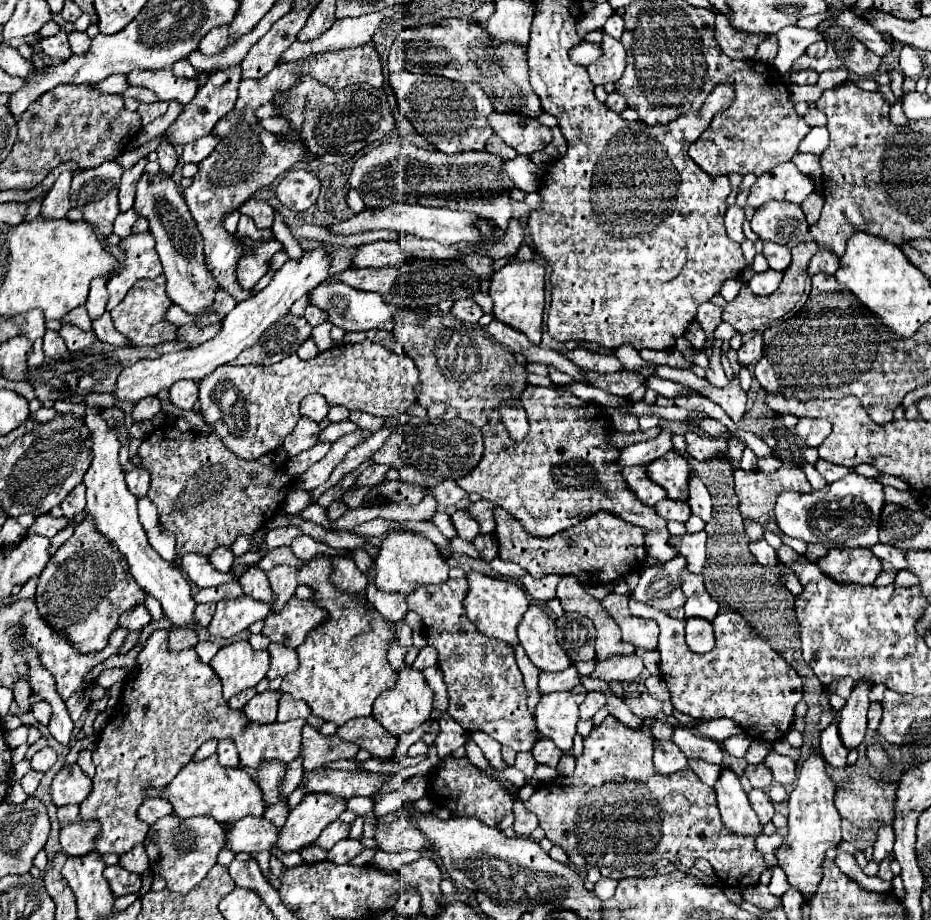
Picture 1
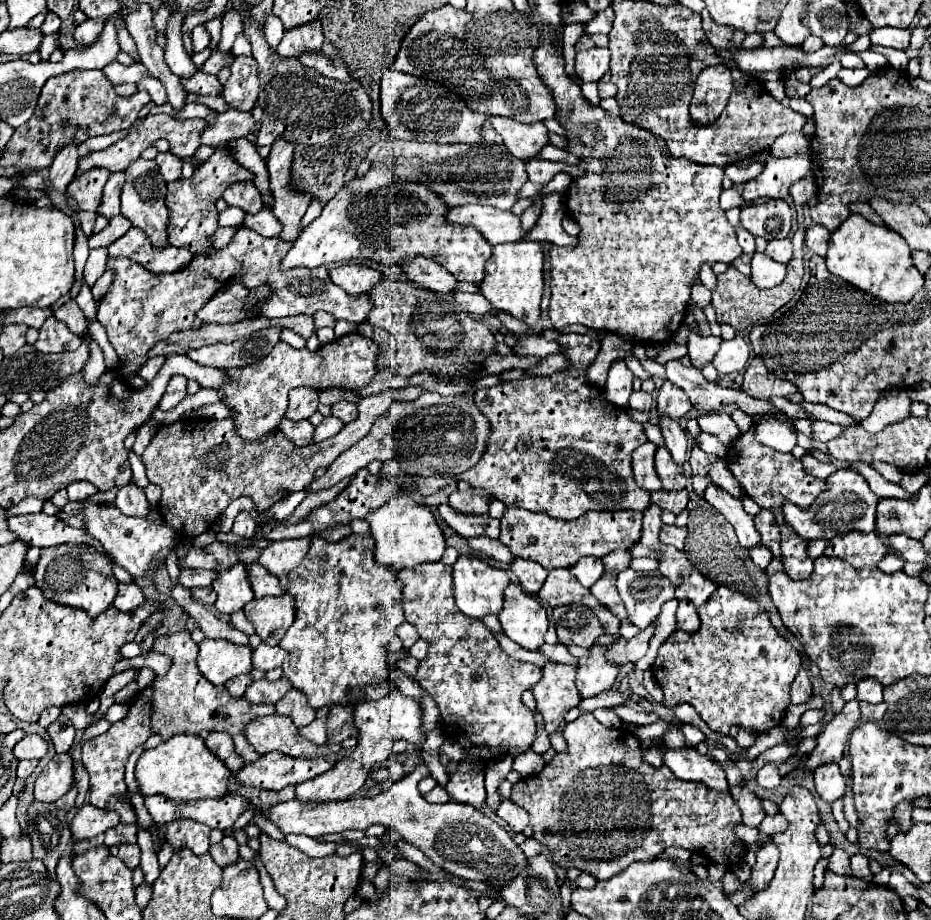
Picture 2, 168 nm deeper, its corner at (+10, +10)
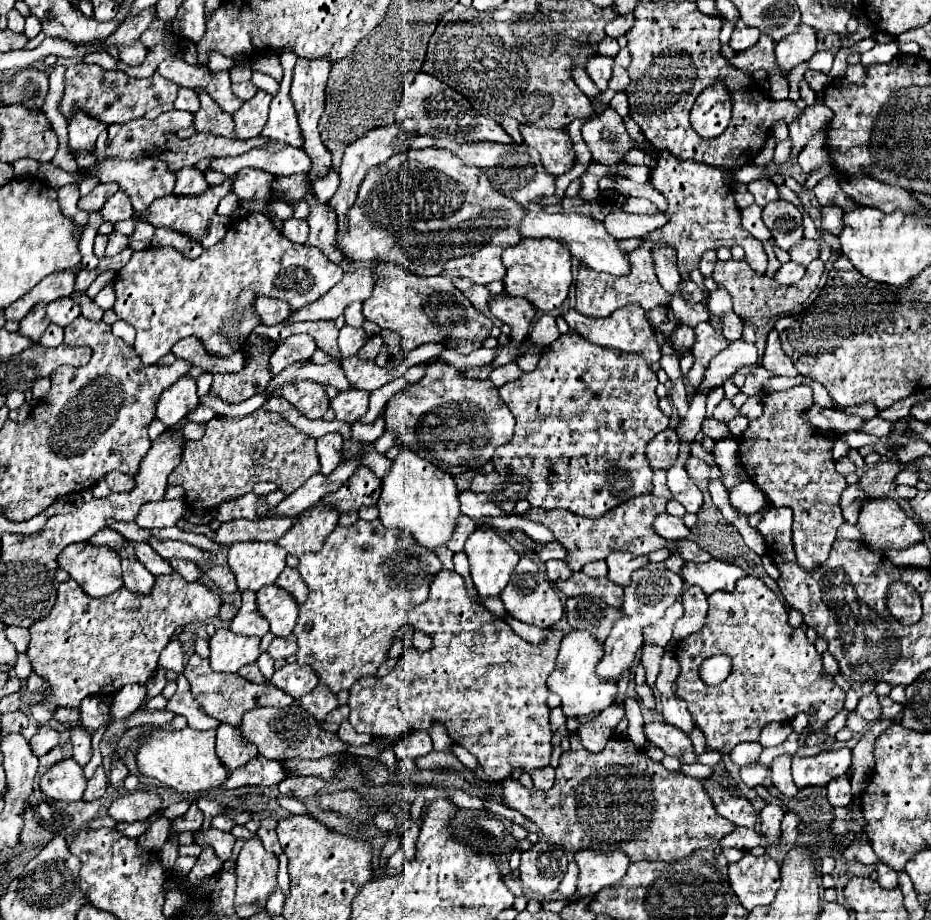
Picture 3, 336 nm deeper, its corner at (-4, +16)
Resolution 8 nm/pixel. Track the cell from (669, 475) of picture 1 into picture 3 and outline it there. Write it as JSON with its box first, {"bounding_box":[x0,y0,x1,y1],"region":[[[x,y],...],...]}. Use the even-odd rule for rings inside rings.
{"bounding_box":[686,456,710,482],"region":[[[688,456],[686,458],[686,472],[688,472],[688,476],[694,482],[706,482],[706,480],[710,480],[708,466],[700,458],[696,458],[696,456]]]}

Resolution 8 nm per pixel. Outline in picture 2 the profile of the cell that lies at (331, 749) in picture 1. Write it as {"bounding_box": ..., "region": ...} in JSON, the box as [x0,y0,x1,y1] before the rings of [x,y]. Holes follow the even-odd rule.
{"bounding_box":[246,714,342,758],"region":[[[272,714],[264,718],[256,718],[246,724],[246,740],[258,754],[268,752],[282,752],[292,758],[324,758],[336,754],[342,746],[340,744],[324,744],[318,746],[298,734],[292,718]]]}

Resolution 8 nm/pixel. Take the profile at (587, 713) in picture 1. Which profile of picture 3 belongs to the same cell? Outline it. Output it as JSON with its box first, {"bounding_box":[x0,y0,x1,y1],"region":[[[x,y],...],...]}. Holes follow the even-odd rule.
{"bounding_box":[596,562,684,682],"region":[[[650,562],[650,564],[646,564],[644,568],[640,568],[632,574],[632,582],[624,590],[626,592],[624,592],[622,612],[626,614],[626,618],[622,622],[614,624],[610,636],[604,642],[604,656],[596,664],[598,678],[602,678],[602,680],[618,682],[624,672],[632,670],[634,660],[636,660],[636,652],[642,648],[642,628],[646,624],[658,622],[664,616],[666,606],[670,606],[672,602],[676,602],[682,596],[684,582],[676,572],[664,568],[662,562],[656,562],[656,564]]]}

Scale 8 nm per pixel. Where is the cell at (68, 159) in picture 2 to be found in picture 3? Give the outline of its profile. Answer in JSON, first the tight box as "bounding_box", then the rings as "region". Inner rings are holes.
{"bounding_box":[68,112,106,152],"region":[[[76,112],[68,124],[72,150],[86,152],[86,148],[94,148],[94,142],[104,128],[106,128],[106,124],[102,124],[100,120],[94,120],[94,118],[86,116],[84,112]]]}

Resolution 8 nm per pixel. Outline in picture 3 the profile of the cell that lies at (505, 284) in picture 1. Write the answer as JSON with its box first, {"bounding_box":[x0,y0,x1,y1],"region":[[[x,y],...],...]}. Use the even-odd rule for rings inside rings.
{"bounding_box":[504,238,572,312],"region":[[[522,238],[504,252],[504,292],[530,300],[538,312],[552,312],[566,300],[572,284],[572,264],[568,248],[552,238]]]}

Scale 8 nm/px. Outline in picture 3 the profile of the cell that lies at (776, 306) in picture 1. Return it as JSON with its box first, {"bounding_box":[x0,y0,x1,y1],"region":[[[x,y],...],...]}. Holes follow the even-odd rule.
{"bounding_box":[712,260,824,326],"region":[[[728,260],[728,262],[716,262],[716,268],[712,272],[712,278],[718,286],[726,288],[728,294],[732,296],[734,302],[734,312],[750,326],[766,326],[770,324],[770,320],[784,316],[788,312],[792,312],[794,308],[802,306],[808,296],[814,292],[818,286],[818,280],[824,272],[824,262],[822,260],[814,260],[812,264],[806,266],[806,276],[792,286],[780,286],[780,288],[772,288],[772,278],[770,276],[758,276],[758,272],[754,272],[750,268],[750,264],[746,264],[746,260]]]}

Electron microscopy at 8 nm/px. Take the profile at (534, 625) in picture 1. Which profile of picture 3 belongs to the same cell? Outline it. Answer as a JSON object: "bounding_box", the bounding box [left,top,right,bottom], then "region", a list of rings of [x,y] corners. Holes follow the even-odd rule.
{"bounding_box":[500,556,564,628],"region":[[[528,556],[520,558],[518,566],[516,566],[514,572],[512,572],[510,584],[508,584],[508,586],[502,590],[502,594],[500,594],[500,600],[504,602],[504,608],[506,608],[506,612],[508,612],[512,618],[516,618],[516,620],[520,620],[520,622],[524,622],[524,624],[540,626],[540,628],[552,628],[552,626],[556,626],[556,624],[560,622],[562,614],[564,614],[562,600],[560,600],[560,596],[556,594],[552,582],[548,580],[546,572],[542,570],[542,566],[540,566],[536,560],[532,560],[532,558],[528,558]]]}

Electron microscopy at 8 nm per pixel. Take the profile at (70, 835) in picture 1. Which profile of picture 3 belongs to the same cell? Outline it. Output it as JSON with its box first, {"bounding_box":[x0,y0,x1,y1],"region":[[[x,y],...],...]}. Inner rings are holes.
{"bounding_box":[108,790,160,822],"region":[[[138,790],[114,800],[108,808],[108,816],[114,818],[116,822],[136,822],[136,820],[146,820],[154,810],[160,810],[158,794],[148,790]]]}

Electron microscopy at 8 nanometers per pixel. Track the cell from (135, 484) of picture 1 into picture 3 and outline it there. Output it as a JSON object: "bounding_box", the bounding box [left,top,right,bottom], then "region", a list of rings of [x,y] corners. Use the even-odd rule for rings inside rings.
{"bounding_box":[136,500,186,528],"region":[[[158,500],[142,506],[142,512],[136,516],[136,524],[140,528],[166,528],[174,526],[180,518],[184,518],[186,504],[184,500]]]}

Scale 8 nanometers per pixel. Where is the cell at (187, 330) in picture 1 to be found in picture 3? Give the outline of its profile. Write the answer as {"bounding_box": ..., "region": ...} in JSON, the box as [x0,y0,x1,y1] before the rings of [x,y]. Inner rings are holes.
{"bounding_box":[252,296,290,326],"region":[[[256,296],[256,300],[252,302],[252,310],[268,326],[278,324],[290,316],[290,306],[284,300],[266,298],[266,296]]]}

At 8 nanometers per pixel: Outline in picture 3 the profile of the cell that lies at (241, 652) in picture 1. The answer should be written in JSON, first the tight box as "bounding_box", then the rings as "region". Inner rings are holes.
{"bounding_box":[210,630,260,674],"region":[[[216,630],[210,638],[210,666],[214,672],[234,674],[260,656],[258,636],[240,636],[232,630]]]}

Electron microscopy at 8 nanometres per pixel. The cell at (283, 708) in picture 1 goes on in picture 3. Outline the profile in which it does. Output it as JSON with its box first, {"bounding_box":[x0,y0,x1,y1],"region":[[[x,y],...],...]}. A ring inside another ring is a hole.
{"bounding_box":[300,684,338,722],"region":[[[318,684],[312,692],[300,698],[300,706],[310,712],[318,722],[324,722],[328,712],[338,706],[336,694],[332,694],[324,684]]]}

